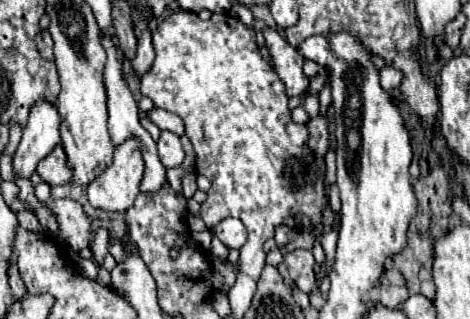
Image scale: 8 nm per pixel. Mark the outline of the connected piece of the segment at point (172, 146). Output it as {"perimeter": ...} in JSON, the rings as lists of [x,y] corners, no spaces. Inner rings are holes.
{"perimeter":[[[162,131],[160,139],[158,139],[158,155],[166,169],[180,167],[184,161],[184,149],[180,145],[180,137],[170,131]]]}

